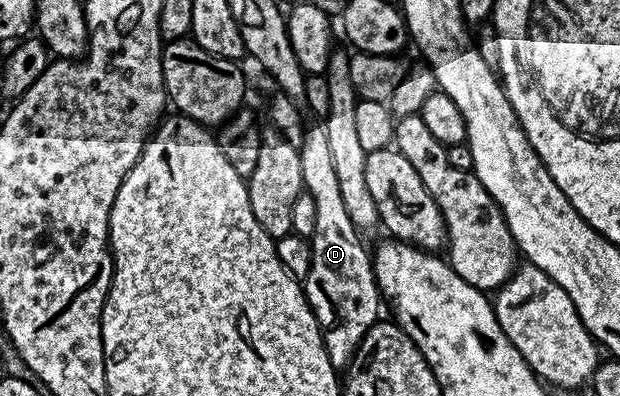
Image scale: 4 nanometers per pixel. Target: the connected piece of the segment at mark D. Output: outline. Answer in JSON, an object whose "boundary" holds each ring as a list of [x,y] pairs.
{"boundary":[[[315,122],[319,124],[308,123],[303,130],[303,140],[297,145],[299,149],[299,157],[301,158],[301,178],[303,179],[303,186],[306,195],[313,198],[313,206],[315,207],[315,225],[313,226],[313,234],[309,238],[311,245],[311,265],[309,266],[308,274],[306,279],[302,281],[303,292],[307,296],[309,306],[313,310],[313,314],[317,318],[317,326],[321,330],[321,338],[325,342],[325,350],[329,354],[329,362],[333,362],[333,366],[336,370],[346,369],[347,365],[350,364],[352,358],[355,356],[357,346],[361,342],[361,338],[365,338],[365,334],[373,325],[380,319],[379,316],[379,304],[381,305],[381,297],[379,295],[379,283],[375,281],[375,265],[373,263],[372,253],[369,248],[363,245],[360,229],[355,227],[353,218],[349,218],[349,210],[345,210],[345,202],[341,198],[341,190],[337,187],[337,173],[333,167],[333,153],[329,146],[329,134],[327,133],[327,125],[323,122]]]}

